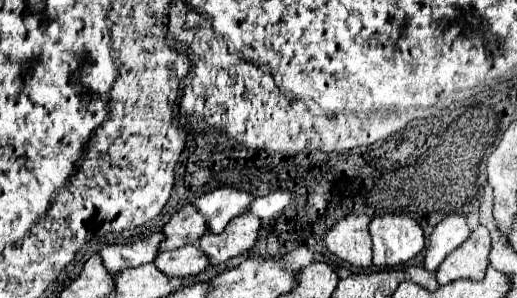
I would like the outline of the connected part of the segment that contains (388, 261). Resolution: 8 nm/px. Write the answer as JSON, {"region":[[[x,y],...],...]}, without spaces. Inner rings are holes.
{"region":[[[384,214],[370,222],[374,242],[374,266],[392,268],[406,264],[424,248],[424,232],[420,224],[408,216]]]}

